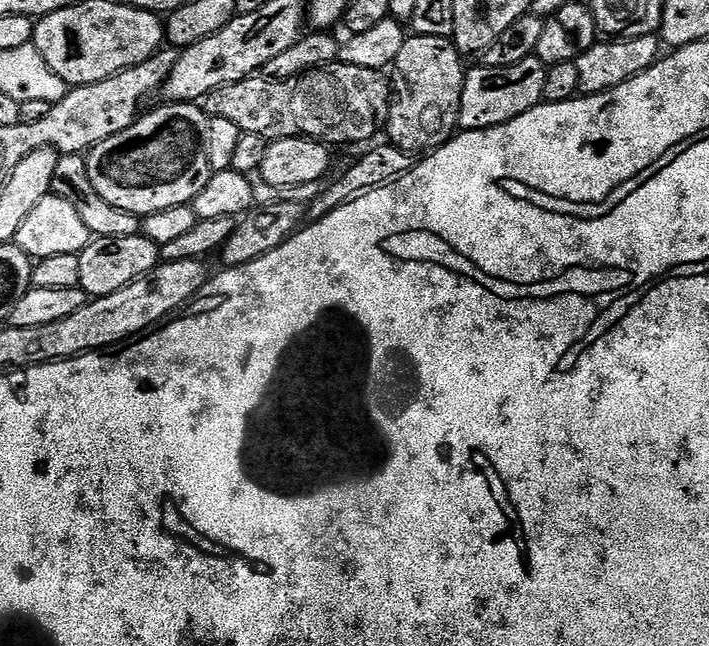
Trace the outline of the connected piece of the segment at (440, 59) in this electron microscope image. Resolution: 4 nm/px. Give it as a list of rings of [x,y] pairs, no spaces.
[[[405,35],[402,50],[398,50],[398,58],[394,58],[390,69],[392,101],[388,104],[386,133],[388,132],[387,139],[393,146],[409,154],[428,154],[452,139],[460,122],[460,103],[466,71],[463,62],[465,63],[462,53],[447,36]]]

